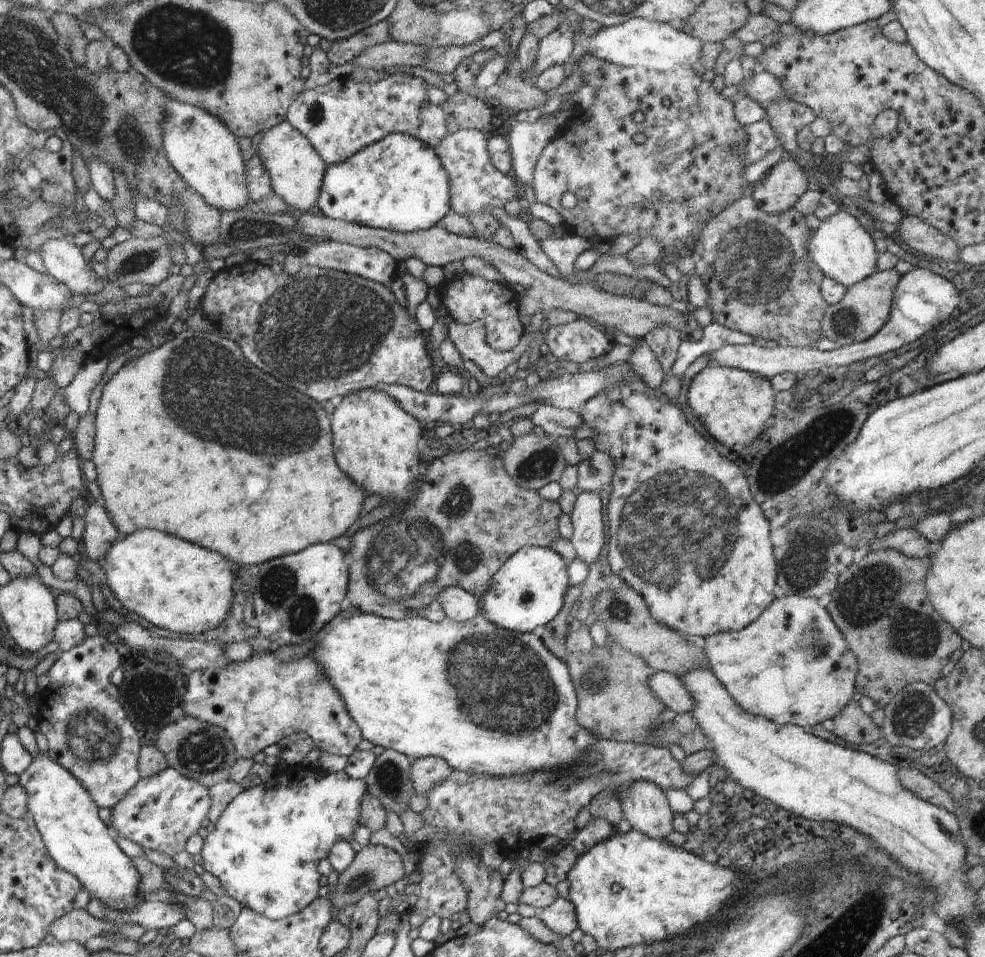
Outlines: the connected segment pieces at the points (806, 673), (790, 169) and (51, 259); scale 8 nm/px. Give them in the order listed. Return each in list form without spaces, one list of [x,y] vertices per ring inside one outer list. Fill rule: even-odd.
[[[796,593],[792,596],[785,596],[782,599],[774,599],[768,608],[745,629],[731,633],[718,633],[705,638],[706,646],[704,652],[709,660],[712,674],[724,685],[724,688],[730,693],[730,696],[744,709],[755,715],[766,717],[779,725],[796,725],[808,728],[820,724],[824,720],[830,720],[838,716],[841,710],[852,701],[852,695],[855,693],[856,677],[858,674],[858,661],[849,649],[846,639],[837,626],[834,624],[830,613],[820,606],[819,600],[806,597],[802,593]]]
[[[785,157],[772,166],[760,179],[752,198],[760,210],[782,214],[794,208],[798,198],[808,190],[803,166],[794,158]]]
[[[49,240],[38,254],[44,261],[46,273],[64,283],[79,299],[84,295],[93,296],[105,287],[106,281],[91,269],[80,248],[71,242]]]

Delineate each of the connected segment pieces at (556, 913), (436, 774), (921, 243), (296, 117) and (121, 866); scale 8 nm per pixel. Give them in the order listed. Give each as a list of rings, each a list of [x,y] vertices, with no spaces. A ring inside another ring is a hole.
[[[558,897],[548,908],[538,911],[538,917],[552,932],[565,937],[579,928],[576,911],[570,899]]]
[[[440,757],[415,759],[410,769],[413,789],[416,794],[424,796],[436,785],[443,783],[452,771],[451,766]]]
[[[909,215],[901,222],[901,230],[895,235],[901,244],[908,245],[926,256],[960,261],[961,248],[959,244],[947,234],[929,224],[923,218]]]
[[[380,71],[376,82],[356,82],[350,77],[337,78],[328,84],[302,91],[288,107],[286,122],[302,133],[328,165],[347,161],[364,147],[382,140],[389,134],[405,134],[416,139],[421,125],[421,108],[429,102],[427,83],[424,79],[406,72],[393,74]]]
[[[38,753],[37,758],[33,758],[33,761],[30,763],[30,766],[19,776],[19,784],[22,785],[27,792],[27,807],[29,816],[33,818],[35,825],[37,826],[38,832],[44,841],[45,848],[48,849],[48,854],[52,857],[52,860],[56,862],[60,869],[67,870],[70,874],[73,874],[79,881],[83,888],[88,890],[90,896],[98,898],[102,902],[104,907],[109,907],[114,911],[130,911],[134,907],[137,907],[141,902],[139,897],[139,888],[140,888],[140,875],[136,870],[136,867],[132,864],[131,858],[128,857],[121,849],[118,847],[118,844],[114,840],[114,835],[110,828],[100,820],[98,817],[99,808],[96,806],[96,803],[90,798],[89,792],[72,776],[72,773],[69,773],[63,766],[56,764],[48,755],[43,755]]]

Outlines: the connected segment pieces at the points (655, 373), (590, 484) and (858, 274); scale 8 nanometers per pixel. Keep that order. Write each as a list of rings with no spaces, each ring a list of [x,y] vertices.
[[[636,338],[638,344],[630,347],[632,356],[627,360],[637,374],[642,377],[648,386],[655,388],[661,385],[664,372],[660,362],[656,358],[656,354],[648,348],[645,338]]]
[[[596,451],[590,458],[582,460],[577,464],[577,488],[581,491],[600,490],[603,484],[609,484],[611,474],[614,470],[614,461],[604,452]]]
[[[843,207],[829,220],[822,221],[817,230],[812,230],[813,233],[807,244],[810,256],[816,266],[831,279],[848,288],[878,272],[878,252],[874,241],[849,209]]]

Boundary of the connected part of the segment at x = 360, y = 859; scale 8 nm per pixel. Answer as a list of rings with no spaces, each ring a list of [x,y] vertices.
[[[371,843],[362,847],[353,858],[352,864],[344,872],[341,872],[339,876],[338,884],[334,888],[334,899],[331,902],[331,920],[336,921],[335,916],[341,909],[349,912],[352,905],[355,905],[358,900],[371,891],[382,890],[390,886],[390,884],[401,886],[406,881],[404,874],[406,872],[402,865],[402,859],[391,847]]]

